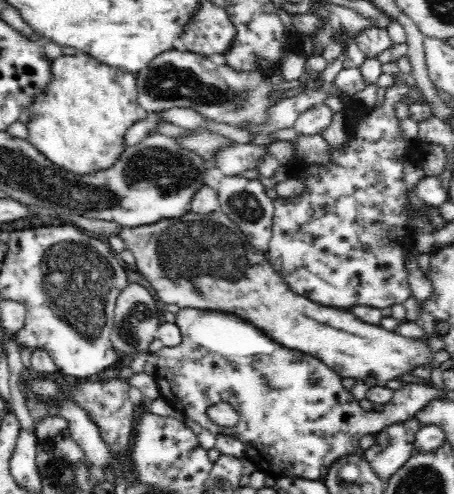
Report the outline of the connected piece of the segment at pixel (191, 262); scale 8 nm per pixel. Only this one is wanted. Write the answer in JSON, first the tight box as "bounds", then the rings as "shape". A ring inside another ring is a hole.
{"bounds":[117,210,433,387],"shape":[[[190,210],[187,214],[188,216],[184,214],[180,218],[168,218],[154,224],[122,227],[117,232],[125,242],[125,248],[131,250],[136,257],[134,260],[138,272],[154,287],[155,297],[166,305],[175,304],[180,309],[194,308],[239,316],[276,343],[315,356],[340,377],[363,380],[370,387],[384,387],[388,380],[409,374],[414,368],[422,368],[432,362],[433,352],[424,340],[404,338],[394,331],[384,330],[380,325],[364,323],[350,310],[324,307],[294,293],[272,267],[269,257],[256,250],[240,232],[238,225],[222,211],[196,214]]]}

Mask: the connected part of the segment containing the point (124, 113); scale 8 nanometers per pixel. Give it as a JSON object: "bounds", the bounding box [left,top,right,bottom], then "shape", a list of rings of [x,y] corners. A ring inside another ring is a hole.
{"bounds":[27,53,147,175],"shape":[[[86,53],[62,55],[51,62],[52,78],[48,86],[28,106],[27,141],[50,162],[76,175],[88,175],[116,164],[124,152],[124,134],[147,115],[137,103],[137,80],[134,73],[100,63]]]}

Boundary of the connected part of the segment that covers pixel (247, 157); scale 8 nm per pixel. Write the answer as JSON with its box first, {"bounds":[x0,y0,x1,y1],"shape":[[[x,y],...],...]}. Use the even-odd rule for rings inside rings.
{"bounds":[215,143,268,176],"shape":[[[232,143],[222,147],[215,154],[216,168],[219,168],[225,176],[236,176],[244,170],[256,168],[264,154],[268,154],[266,144],[240,144]]]}

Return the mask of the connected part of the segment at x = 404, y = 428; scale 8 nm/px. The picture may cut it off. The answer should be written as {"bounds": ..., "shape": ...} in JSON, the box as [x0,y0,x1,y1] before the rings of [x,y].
{"bounds":[363,417,424,477],"shape":[[[415,417],[380,430],[370,448],[363,453],[371,469],[380,477],[392,476],[415,449],[415,432],[424,425]]]}

